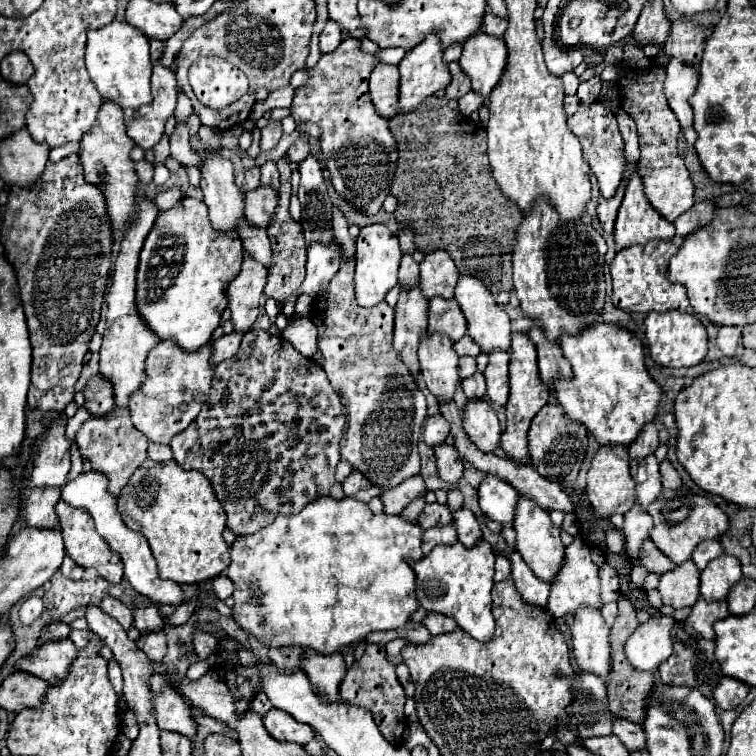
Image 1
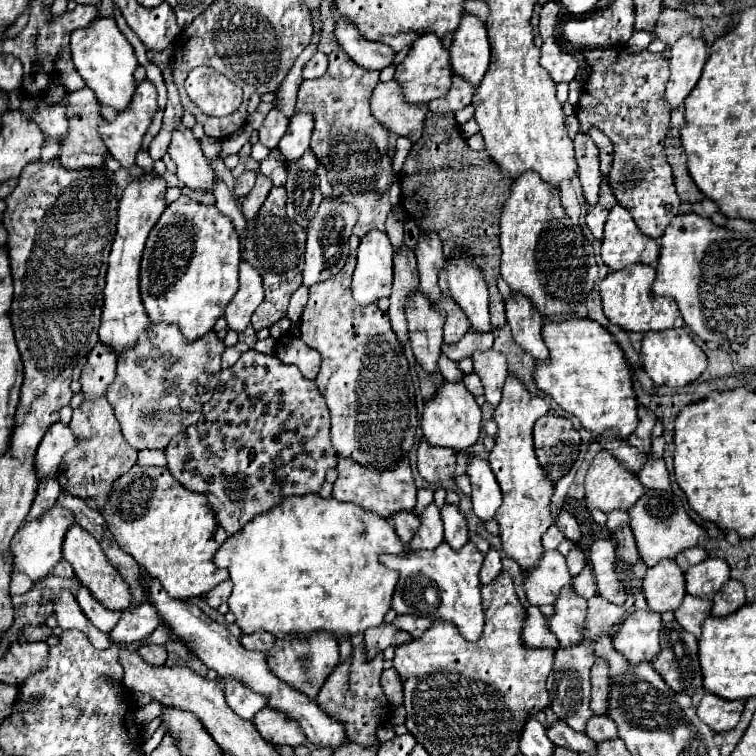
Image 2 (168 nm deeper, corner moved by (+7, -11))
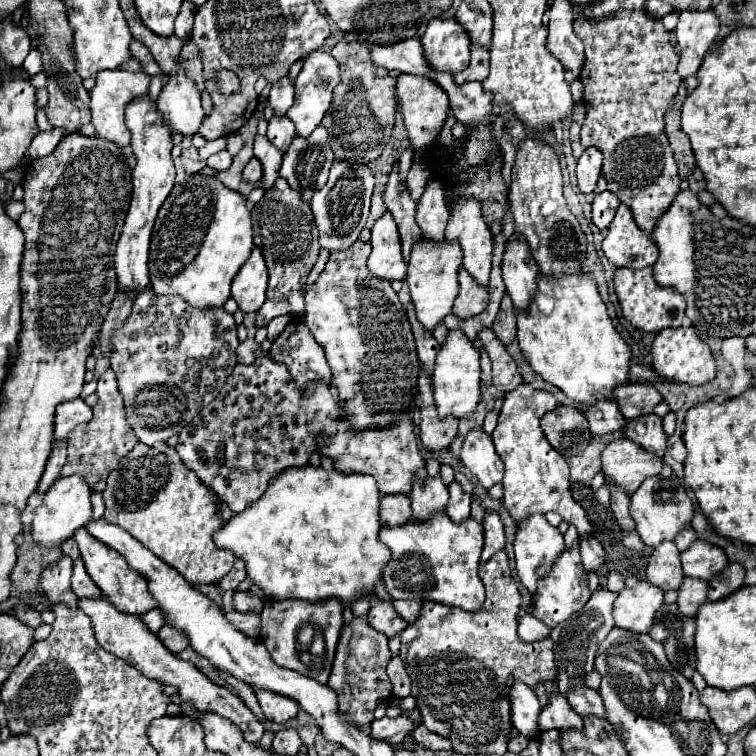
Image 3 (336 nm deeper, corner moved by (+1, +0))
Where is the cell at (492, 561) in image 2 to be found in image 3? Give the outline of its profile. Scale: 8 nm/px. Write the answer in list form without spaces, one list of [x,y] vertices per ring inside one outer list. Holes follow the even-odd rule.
[[[486,510],[482,526],[484,526],[484,550],[482,550],[480,562],[488,562],[494,552],[504,550],[506,538],[504,538],[504,526],[502,526],[500,514],[494,510]]]

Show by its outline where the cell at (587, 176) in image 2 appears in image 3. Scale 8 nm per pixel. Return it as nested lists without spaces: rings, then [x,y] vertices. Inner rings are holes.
[[[586,148],[584,154],[578,158],[578,188],[582,194],[592,194],[596,188],[596,182],[600,178],[602,168],[602,154],[598,148]]]

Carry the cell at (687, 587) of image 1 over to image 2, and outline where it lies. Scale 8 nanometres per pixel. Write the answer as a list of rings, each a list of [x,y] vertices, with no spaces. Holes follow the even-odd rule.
[[[664,559],[646,571],[642,593],[652,611],[676,611],[686,595],[686,575],[676,561]]]

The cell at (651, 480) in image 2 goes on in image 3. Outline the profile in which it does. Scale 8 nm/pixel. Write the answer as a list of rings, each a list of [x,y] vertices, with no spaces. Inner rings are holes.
[[[646,414],[630,420],[624,428],[624,434],[636,444],[642,444],[642,448],[646,448],[648,452],[664,456],[666,434],[662,430],[662,418],[658,418],[656,414]]]

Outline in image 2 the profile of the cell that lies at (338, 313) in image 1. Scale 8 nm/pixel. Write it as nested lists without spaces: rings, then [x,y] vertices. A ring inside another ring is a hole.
[[[352,253],[338,275],[310,287],[310,299],[304,307],[302,321],[300,321],[300,333],[302,333],[302,341],[314,347],[322,357],[322,365],[314,381],[330,409],[332,445],[338,457],[348,457],[360,463],[362,467],[388,469],[394,467],[400,461],[400,457],[408,455],[416,439],[418,411],[416,411],[414,383],[408,371],[408,361],[404,357],[404,351],[390,327],[388,313],[380,311],[378,305],[360,307],[354,303],[350,293],[350,279],[352,279],[354,265],[356,265],[356,255]]]

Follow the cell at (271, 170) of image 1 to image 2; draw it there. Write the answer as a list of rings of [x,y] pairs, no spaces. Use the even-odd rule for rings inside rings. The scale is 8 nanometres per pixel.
[[[278,149],[270,153],[268,159],[260,161],[260,175],[268,177],[276,187],[286,183],[286,169],[284,169],[284,157],[280,155]]]

